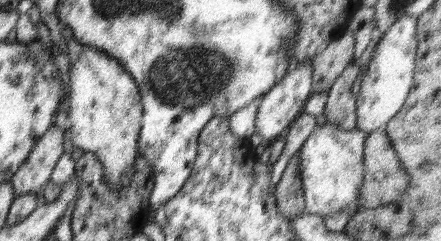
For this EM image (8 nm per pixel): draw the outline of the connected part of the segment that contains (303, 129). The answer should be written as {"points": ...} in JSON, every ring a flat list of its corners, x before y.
{"points":[[303,112,289,125,288,131,284,134,286,139,284,149,270,173,270,185,277,185,288,163,292,161,292,157,295,157,296,152,301,150,304,142,312,135,316,127,316,116]]}

